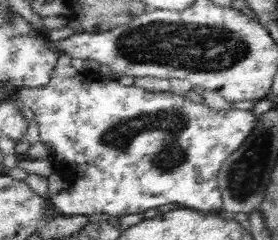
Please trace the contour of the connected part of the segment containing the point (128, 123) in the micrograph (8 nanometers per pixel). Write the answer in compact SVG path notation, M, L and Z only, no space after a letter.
M60 54L56 62L52 78L46 86L42 88L26 89L22 88L16 92L22 102L33 111L35 122L39 128L40 142L46 144L50 148L50 160L53 161L54 171L59 173L66 180L66 188L52 194L51 202L54 203L56 209L60 209L64 214L100 214L106 212L109 216L126 216L126 214L140 214L146 212L150 208L158 208L164 204L174 202L182 204L184 208L194 210L204 210L204 212L213 212L221 209L223 204L222 193L219 189L218 174L224 162L224 159L232 154L238 146L246 140L246 136L252 132L253 126L256 124L258 116L252 113L252 110L230 109L215 111L214 109L204 105L203 103L195 103L194 101L180 96L172 91L149 92L142 87L135 85L125 86L118 80L96 79L89 80L83 76L82 72L78 72L71 64L71 58L67 54Z

